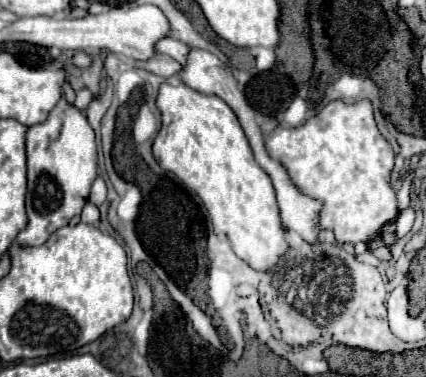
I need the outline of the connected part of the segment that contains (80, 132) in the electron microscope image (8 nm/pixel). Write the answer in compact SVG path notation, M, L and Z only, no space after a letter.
M65 99L55 111L27 131L27 227L17 235L19 245L43 245L53 231L65 227L71 217L79 215L87 203L89 189L97 177L95 133L87 117Z

